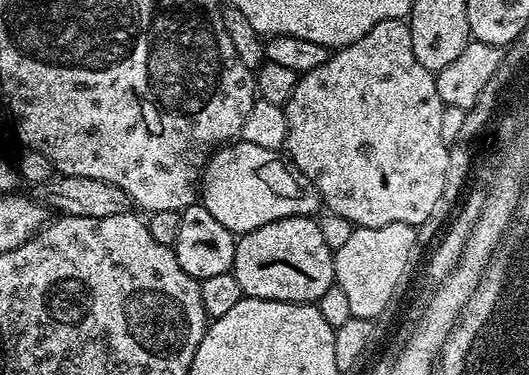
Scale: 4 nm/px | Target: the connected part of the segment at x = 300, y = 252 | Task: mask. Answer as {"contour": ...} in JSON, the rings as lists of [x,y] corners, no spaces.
{"contour":[[[311,216],[282,218],[239,234],[232,274],[238,279],[238,287],[242,287],[245,297],[316,303],[336,280],[334,252],[322,237],[319,220]]]}

